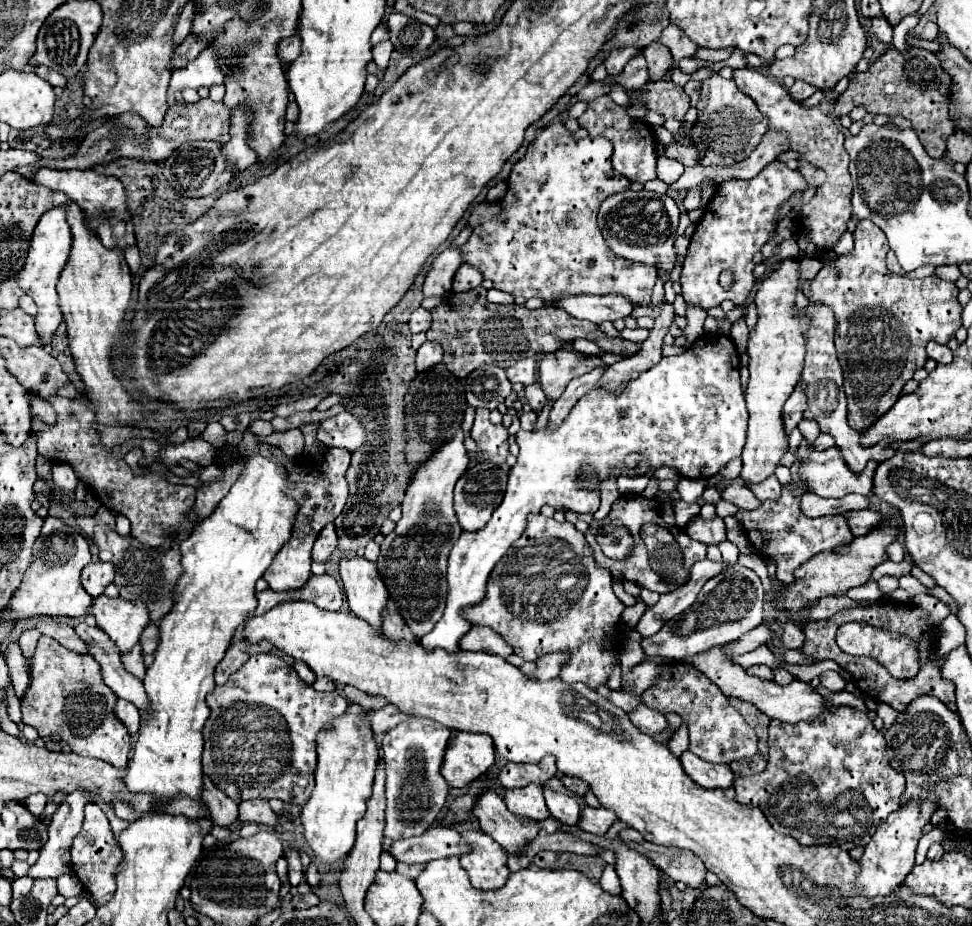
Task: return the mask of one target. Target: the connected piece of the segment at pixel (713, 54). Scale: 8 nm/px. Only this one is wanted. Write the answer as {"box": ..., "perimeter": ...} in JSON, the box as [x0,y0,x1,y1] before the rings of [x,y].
{"box":[696,48,734,62],"perimeter":[[[700,48],[700,50],[696,52],[696,56],[702,58],[702,60],[720,62],[720,60],[728,60],[732,52],[734,52],[734,48],[724,48],[724,50],[706,50],[706,48]]]}

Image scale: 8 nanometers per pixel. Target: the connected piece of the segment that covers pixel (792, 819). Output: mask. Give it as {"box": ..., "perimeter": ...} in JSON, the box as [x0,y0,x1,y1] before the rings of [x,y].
{"box":[736,706,904,852],"perimeter":[[[838,706],[830,712],[824,712],[822,720],[816,722],[790,726],[786,722],[772,720],[768,726],[768,750],[768,766],[764,772],[736,776],[736,802],[758,806],[776,832],[792,836],[804,846],[838,844],[846,852],[854,846],[866,846],[886,816],[900,808],[904,776],[896,770],[890,770],[884,736],[874,728],[872,720],[864,712]]]}

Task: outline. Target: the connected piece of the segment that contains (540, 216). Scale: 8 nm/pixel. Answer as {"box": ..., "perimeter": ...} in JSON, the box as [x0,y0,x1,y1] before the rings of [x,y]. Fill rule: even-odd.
{"box":[464,120,658,306],"perimeter":[[[554,120],[550,126],[544,128],[544,132],[528,146],[526,150],[526,156],[522,160],[518,160],[510,172],[510,178],[508,178],[508,192],[502,200],[498,202],[482,202],[478,204],[472,214],[470,214],[470,220],[468,220],[468,226],[472,226],[472,236],[470,240],[464,244],[464,260],[478,268],[484,278],[492,280],[494,282],[494,288],[496,290],[502,290],[502,292],[508,292],[512,296],[524,296],[524,298],[532,298],[532,296],[538,296],[542,300],[550,300],[550,296],[554,294],[620,294],[624,298],[628,298],[634,306],[650,306],[652,302],[652,286],[654,286],[654,280],[658,276],[658,270],[654,266],[646,266],[646,264],[638,264],[638,262],[626,262],[622,260],[620,256],[616,256],[608,244],[604,242],[598,226],[596,226],[596,212],[600,208],[600,202],[610,194],[610,192],[620,192],[620,190],[628,190],[630,188],[630,180],[626,176],[622,176],[620,172],[616,172],[612,168],[612,144],[610,140],[606,140],[604,136],[598,136],[598,138],[582,138],[582,140],[576,140],[572,136],[572,132],[568,132],[564,128],[564,124],[560,120]]]}

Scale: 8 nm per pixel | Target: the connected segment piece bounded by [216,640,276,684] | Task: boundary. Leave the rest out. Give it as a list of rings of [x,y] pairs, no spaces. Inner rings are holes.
[[[246,640],[234,642],[234,644],[226,650],[226,656],[222,658],[222,662],[216,666],[216,684],[226,684],[226,680],[228,680],[234,672],[238,672],[238,670],[246,664],[246,660],[248,660],[250,656],[260,654],[262,650],[266,650],[266,652],[276,652],[276,648],[274,648],[272,644],[266,644],[266,642],[254,644],[254,646],[252,646],[252,644],[246,646]]]

